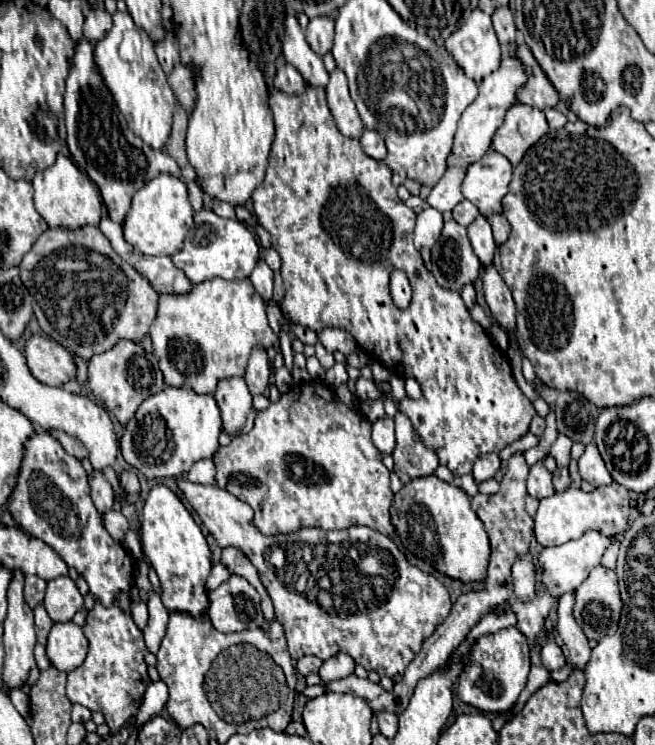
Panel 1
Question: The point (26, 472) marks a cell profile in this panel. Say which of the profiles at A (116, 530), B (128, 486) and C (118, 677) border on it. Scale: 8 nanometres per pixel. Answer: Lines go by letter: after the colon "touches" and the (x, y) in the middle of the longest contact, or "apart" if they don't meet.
A: touches (108, 532)
B: apart
C: touches (105, 605)

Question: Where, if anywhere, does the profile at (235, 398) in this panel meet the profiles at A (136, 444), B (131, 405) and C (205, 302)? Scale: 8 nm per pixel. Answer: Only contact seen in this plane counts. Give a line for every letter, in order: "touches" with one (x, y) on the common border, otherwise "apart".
A: touches (219, 411)
B: apart
C: touches (226, 378)

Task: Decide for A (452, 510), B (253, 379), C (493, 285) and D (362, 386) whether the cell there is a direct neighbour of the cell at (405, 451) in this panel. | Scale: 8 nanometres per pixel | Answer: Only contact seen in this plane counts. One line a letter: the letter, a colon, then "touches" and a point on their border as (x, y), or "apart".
A: touches (418, 477)
B: apart
C: apart
D: apart

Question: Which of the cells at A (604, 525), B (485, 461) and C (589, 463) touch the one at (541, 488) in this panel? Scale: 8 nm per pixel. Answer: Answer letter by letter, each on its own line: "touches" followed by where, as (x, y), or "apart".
A: touches (548, 496)
B: apart
C: apart

